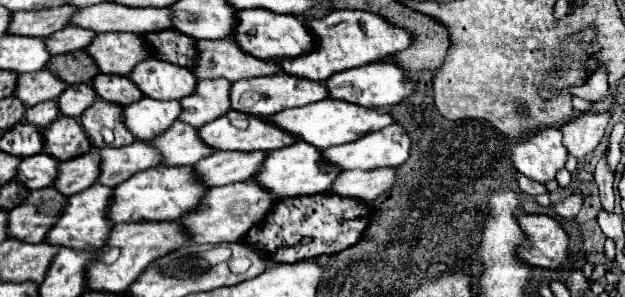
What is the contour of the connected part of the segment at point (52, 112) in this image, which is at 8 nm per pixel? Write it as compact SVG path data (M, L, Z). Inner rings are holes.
M44 101L44 103L38 103L34 107L28 107L26 113L24 113L24 119L38 127L38 129L44 129L48 127L54 119L58 117L58 107L56 107L56 101Z

